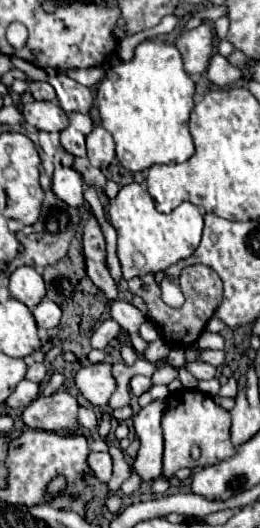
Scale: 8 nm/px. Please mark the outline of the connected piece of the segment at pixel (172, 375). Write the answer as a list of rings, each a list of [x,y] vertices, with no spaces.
[[[163,363],[163,373],[155,373],[152,375],[153,385],[168,385],[178,377],[178,372],[169,364]]]

